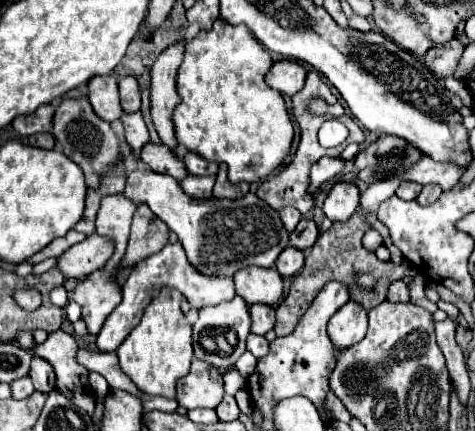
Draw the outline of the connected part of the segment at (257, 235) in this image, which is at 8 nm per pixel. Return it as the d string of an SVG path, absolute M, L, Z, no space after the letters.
M136 168L126 178L124 194L136 204L146 204L160 220L164 220L168 228L178 236L188 262L206 276L234 276L234 272L246 266L270 268L274 266L278 254L288 246L288 232L284 230L278 212L266 206L266 202L262 202L252 192L236 200L196 200L186 196L174 178Z

